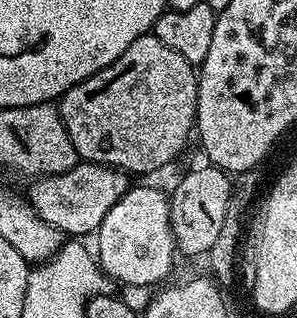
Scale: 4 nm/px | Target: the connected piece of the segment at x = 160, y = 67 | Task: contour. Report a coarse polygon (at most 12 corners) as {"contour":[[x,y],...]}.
{"contour":[[141,36],[59,101],[78,157],[157,172],[197,118],[194,65]]}

